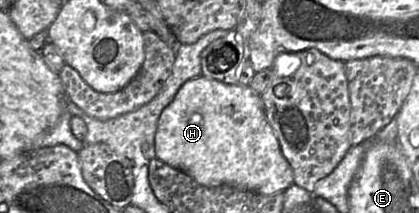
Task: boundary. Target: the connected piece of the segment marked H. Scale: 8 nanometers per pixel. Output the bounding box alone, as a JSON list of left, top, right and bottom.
[155,76,294,194]

